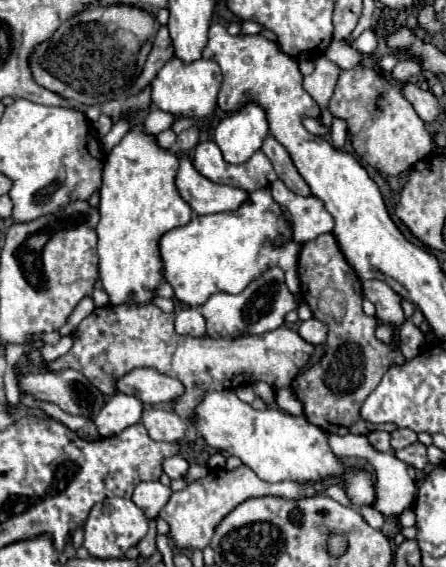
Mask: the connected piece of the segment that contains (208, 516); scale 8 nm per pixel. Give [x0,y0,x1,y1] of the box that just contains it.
[160,466,338,550]

